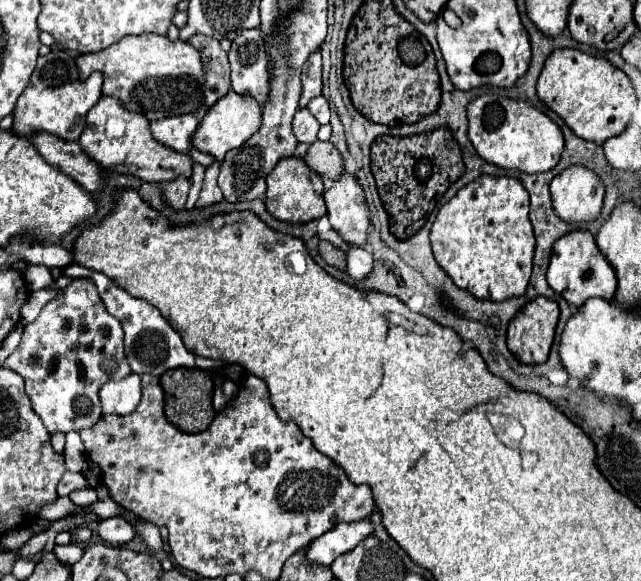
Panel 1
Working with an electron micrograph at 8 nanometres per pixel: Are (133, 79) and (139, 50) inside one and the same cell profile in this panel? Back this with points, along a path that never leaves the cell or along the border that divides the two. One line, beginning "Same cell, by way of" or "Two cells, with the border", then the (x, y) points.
Same cell, by way of (141, 64)

